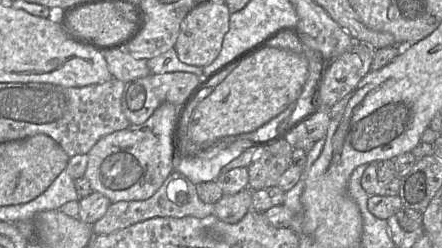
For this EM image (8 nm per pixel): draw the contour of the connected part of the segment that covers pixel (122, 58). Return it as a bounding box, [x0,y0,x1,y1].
[104,50,151,83]

